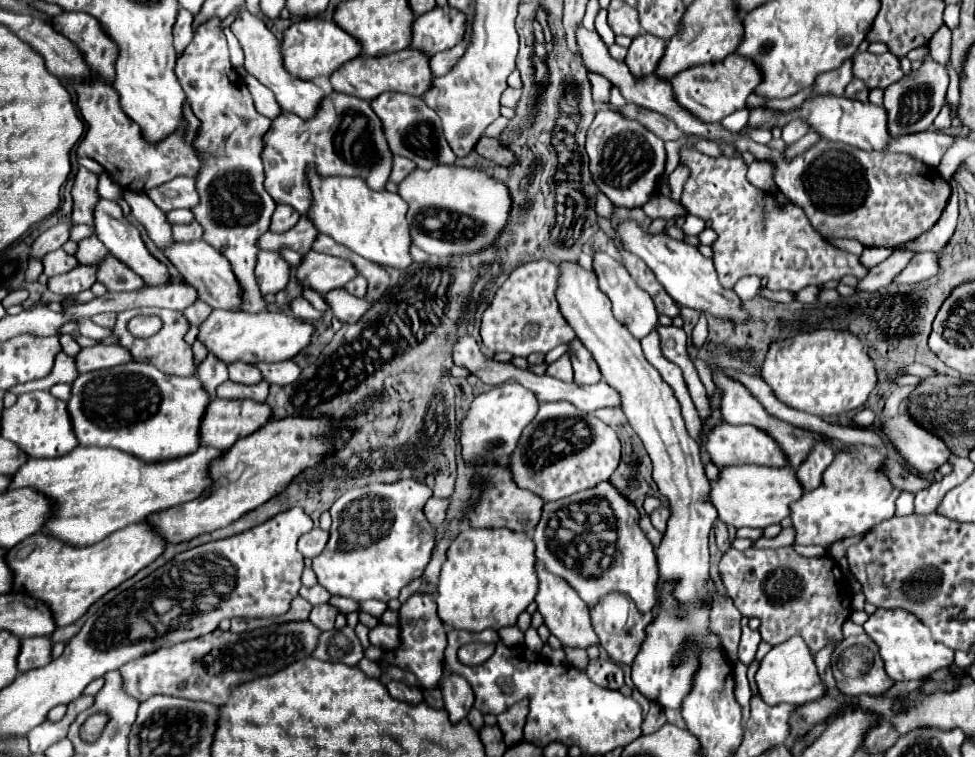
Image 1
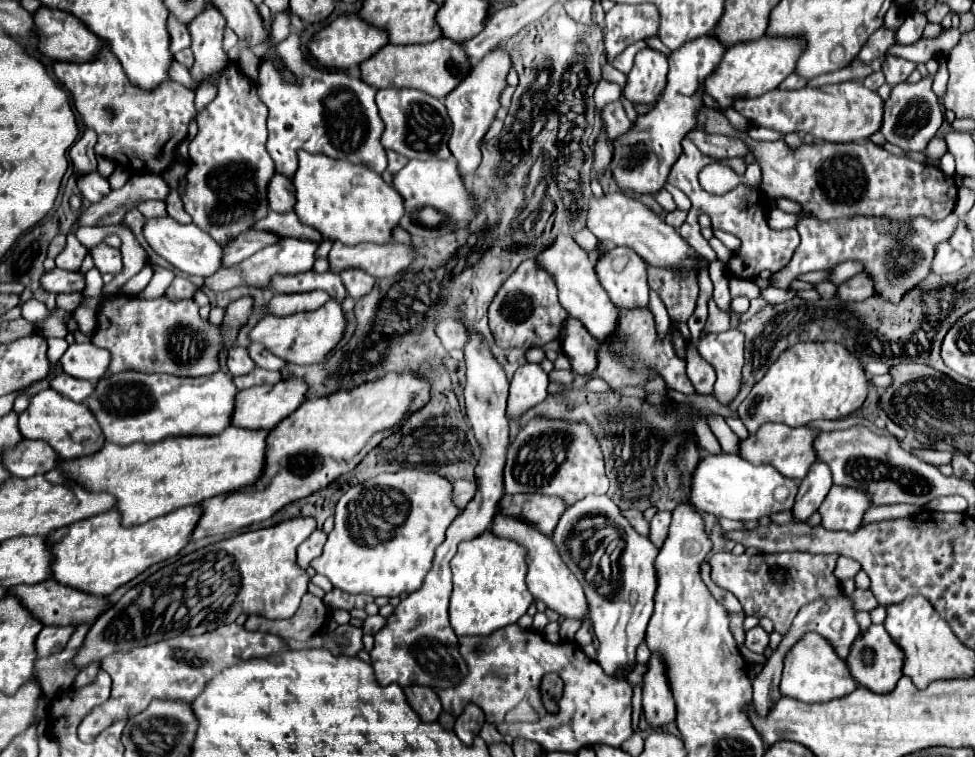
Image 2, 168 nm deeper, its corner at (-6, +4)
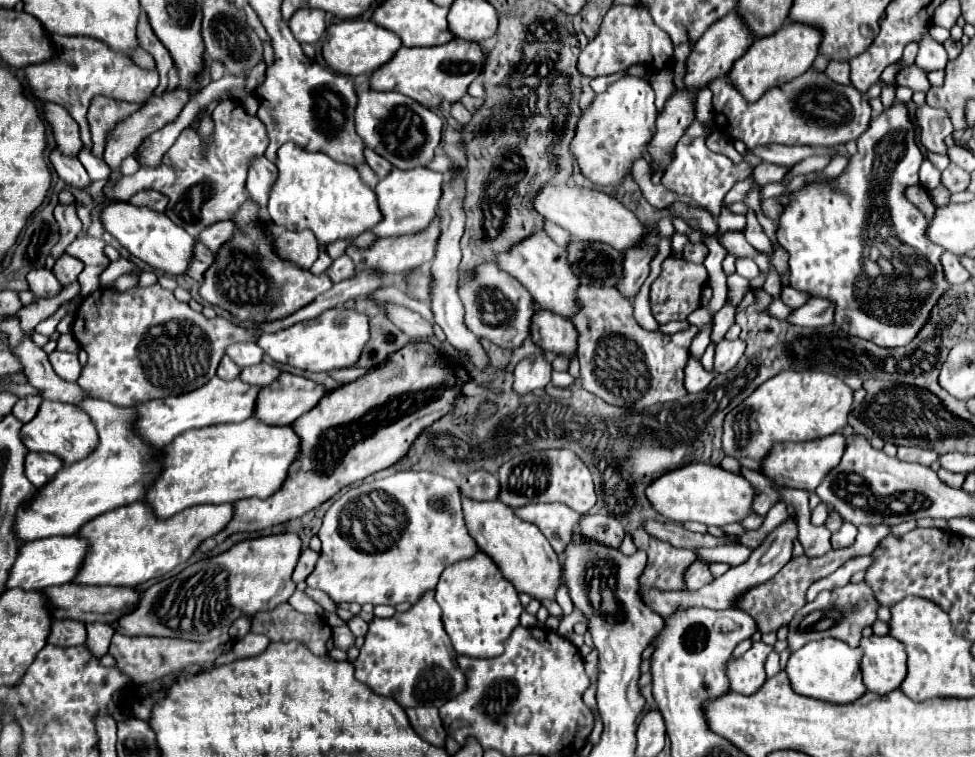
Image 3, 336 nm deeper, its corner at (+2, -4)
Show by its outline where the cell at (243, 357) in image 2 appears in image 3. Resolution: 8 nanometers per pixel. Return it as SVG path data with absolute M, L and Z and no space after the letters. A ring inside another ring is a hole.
M225 355L225 357L221 359L221 365L219 365L219 369L217 369L217 375L219 375L221 379L231 381L231 379L237 379L239 373L241 373L241 369L239 369L239 367Z

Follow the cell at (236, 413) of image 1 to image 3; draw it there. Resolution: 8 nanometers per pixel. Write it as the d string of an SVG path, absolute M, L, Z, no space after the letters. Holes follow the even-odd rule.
M283 371L273 385L261 389L255 417L267 425L291 425L303 413L311 411L323 395L327 395L323 385Z

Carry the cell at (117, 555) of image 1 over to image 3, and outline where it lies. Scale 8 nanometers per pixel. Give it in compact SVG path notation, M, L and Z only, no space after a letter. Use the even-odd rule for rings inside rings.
M135 501L133 505L123 505L121 509L103 513L101 517L95 517L93 521L85 523L83 529L79 531L79 535L89 541L91 549L89 549L89 557L85 559L79 575L75 577L75 583L135 587L135 585L141 585L153 577L161 577L161 575L169 573L173 567L177 567L179 563L185 563L205 539L209 539L209 537L217 535L221 529L225 529L225 523L229 523L231 517L233 517L233 503L195 505L195 507L189 507L169 519L159 519L153 513L153 509L149 507L149 503L145 503L145 501Z

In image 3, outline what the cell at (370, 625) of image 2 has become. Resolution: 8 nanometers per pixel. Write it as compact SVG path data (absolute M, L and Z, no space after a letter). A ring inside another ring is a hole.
M355 615L353 619L349 619L349 621L347 621L347 627L349 627L351 633L357 635L357 637L363 637L363 635L367 633L367 623L365 623L359 615Z

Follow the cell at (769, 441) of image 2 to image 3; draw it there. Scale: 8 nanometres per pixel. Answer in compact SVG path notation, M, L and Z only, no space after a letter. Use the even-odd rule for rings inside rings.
M833 433L829 437L805 441L805 443L781 443L773 445L771 453L763 461L763 471L767 477L775 479L781 487L793 487L793 489L805 489L805 491L815 491L817 485L825 479L829 469L837 467L843 453L845 453L847 439L841 433Z

